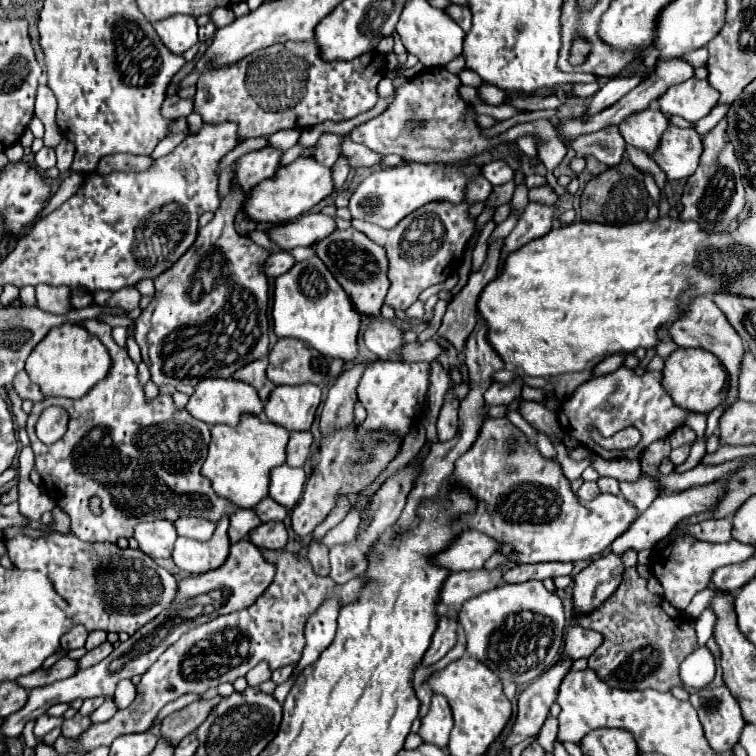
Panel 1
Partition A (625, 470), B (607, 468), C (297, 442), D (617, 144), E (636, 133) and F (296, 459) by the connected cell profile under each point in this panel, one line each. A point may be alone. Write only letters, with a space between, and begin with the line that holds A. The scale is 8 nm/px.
A B
C F
D
E

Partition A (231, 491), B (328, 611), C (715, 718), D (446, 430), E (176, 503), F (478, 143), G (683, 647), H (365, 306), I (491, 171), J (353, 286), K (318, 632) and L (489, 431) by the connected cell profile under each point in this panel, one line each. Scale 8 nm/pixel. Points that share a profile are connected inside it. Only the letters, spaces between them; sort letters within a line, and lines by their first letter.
A
B K
C
D
E
F
G
H J
I
L

